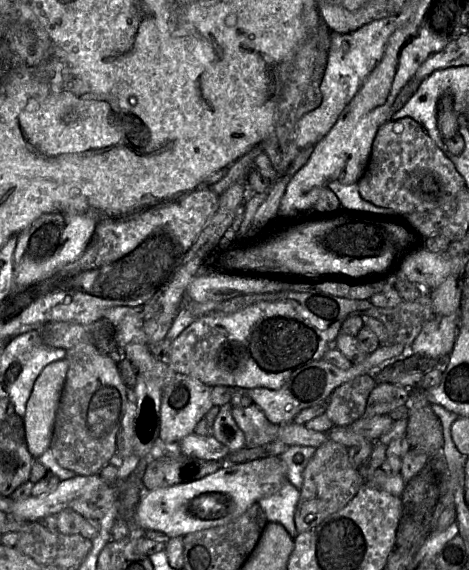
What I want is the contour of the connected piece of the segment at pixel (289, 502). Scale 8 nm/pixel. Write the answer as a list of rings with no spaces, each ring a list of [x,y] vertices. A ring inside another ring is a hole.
[[[286,481],[276,493],[257,501],[267,521],[281,524],[292,538],[298,534],[294,515],[299,495],[299,490]]]

